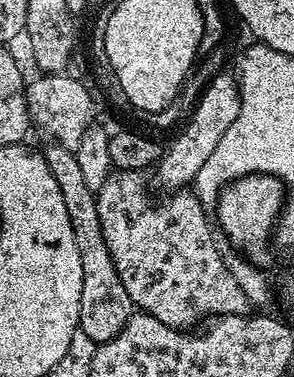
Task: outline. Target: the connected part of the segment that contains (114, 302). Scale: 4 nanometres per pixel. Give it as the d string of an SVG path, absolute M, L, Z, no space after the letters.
M48 143L42 149L50 171L54 171L54 179L58 183L58 191L62 191L62 203L66 203L66 215L70 215L70 227L74 227L74 243L78 243L78 259L82 259L82 303L80 304L79 332L90 335L97 343L114 339L122 327L132 317L134 306L130 295L126 295L126 287L122 287L122 279L118 279L118 271L114 259L110 259L110 247L106 247L106 235L102 235L102 219L98 219L96 193L86 187L82 171L78 168L75 152L55 143Z

